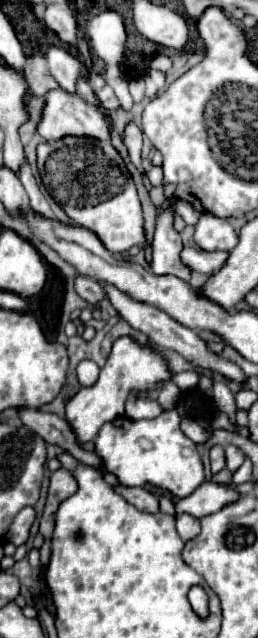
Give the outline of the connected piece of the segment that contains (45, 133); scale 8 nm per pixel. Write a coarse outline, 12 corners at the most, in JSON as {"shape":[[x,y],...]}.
{"shape":[[50,89],[38,121],[42,139],[86,135],[110,141],[108,113]]}

